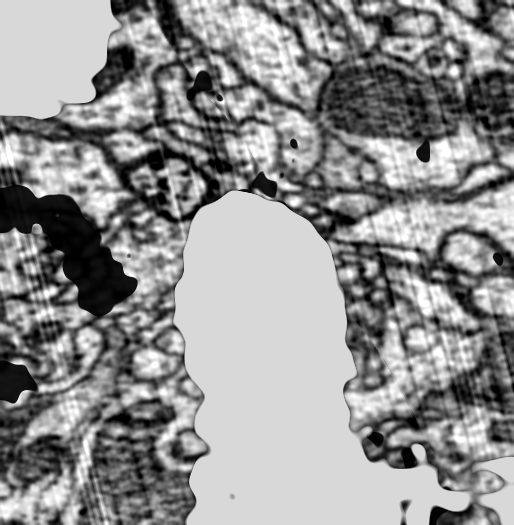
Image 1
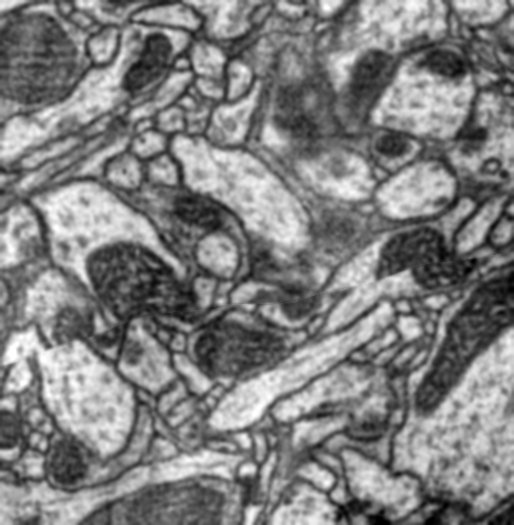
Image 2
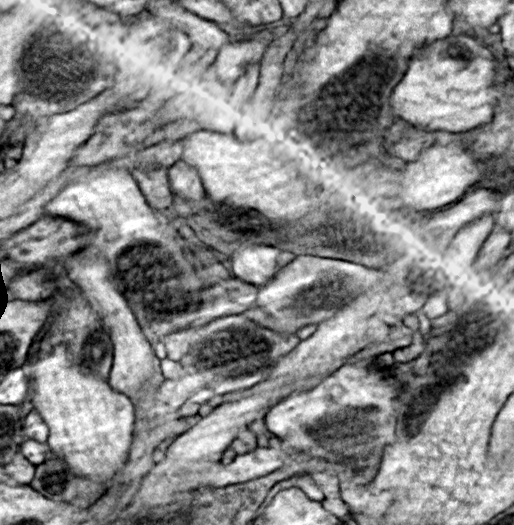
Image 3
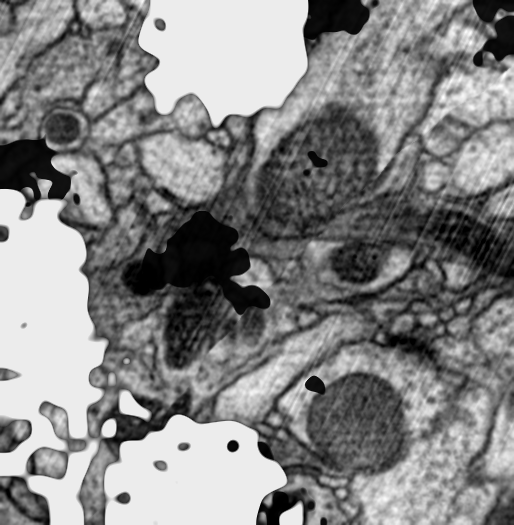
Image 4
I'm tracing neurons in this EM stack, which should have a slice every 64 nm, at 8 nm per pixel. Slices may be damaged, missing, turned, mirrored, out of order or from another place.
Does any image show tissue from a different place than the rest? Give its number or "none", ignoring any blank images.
1

